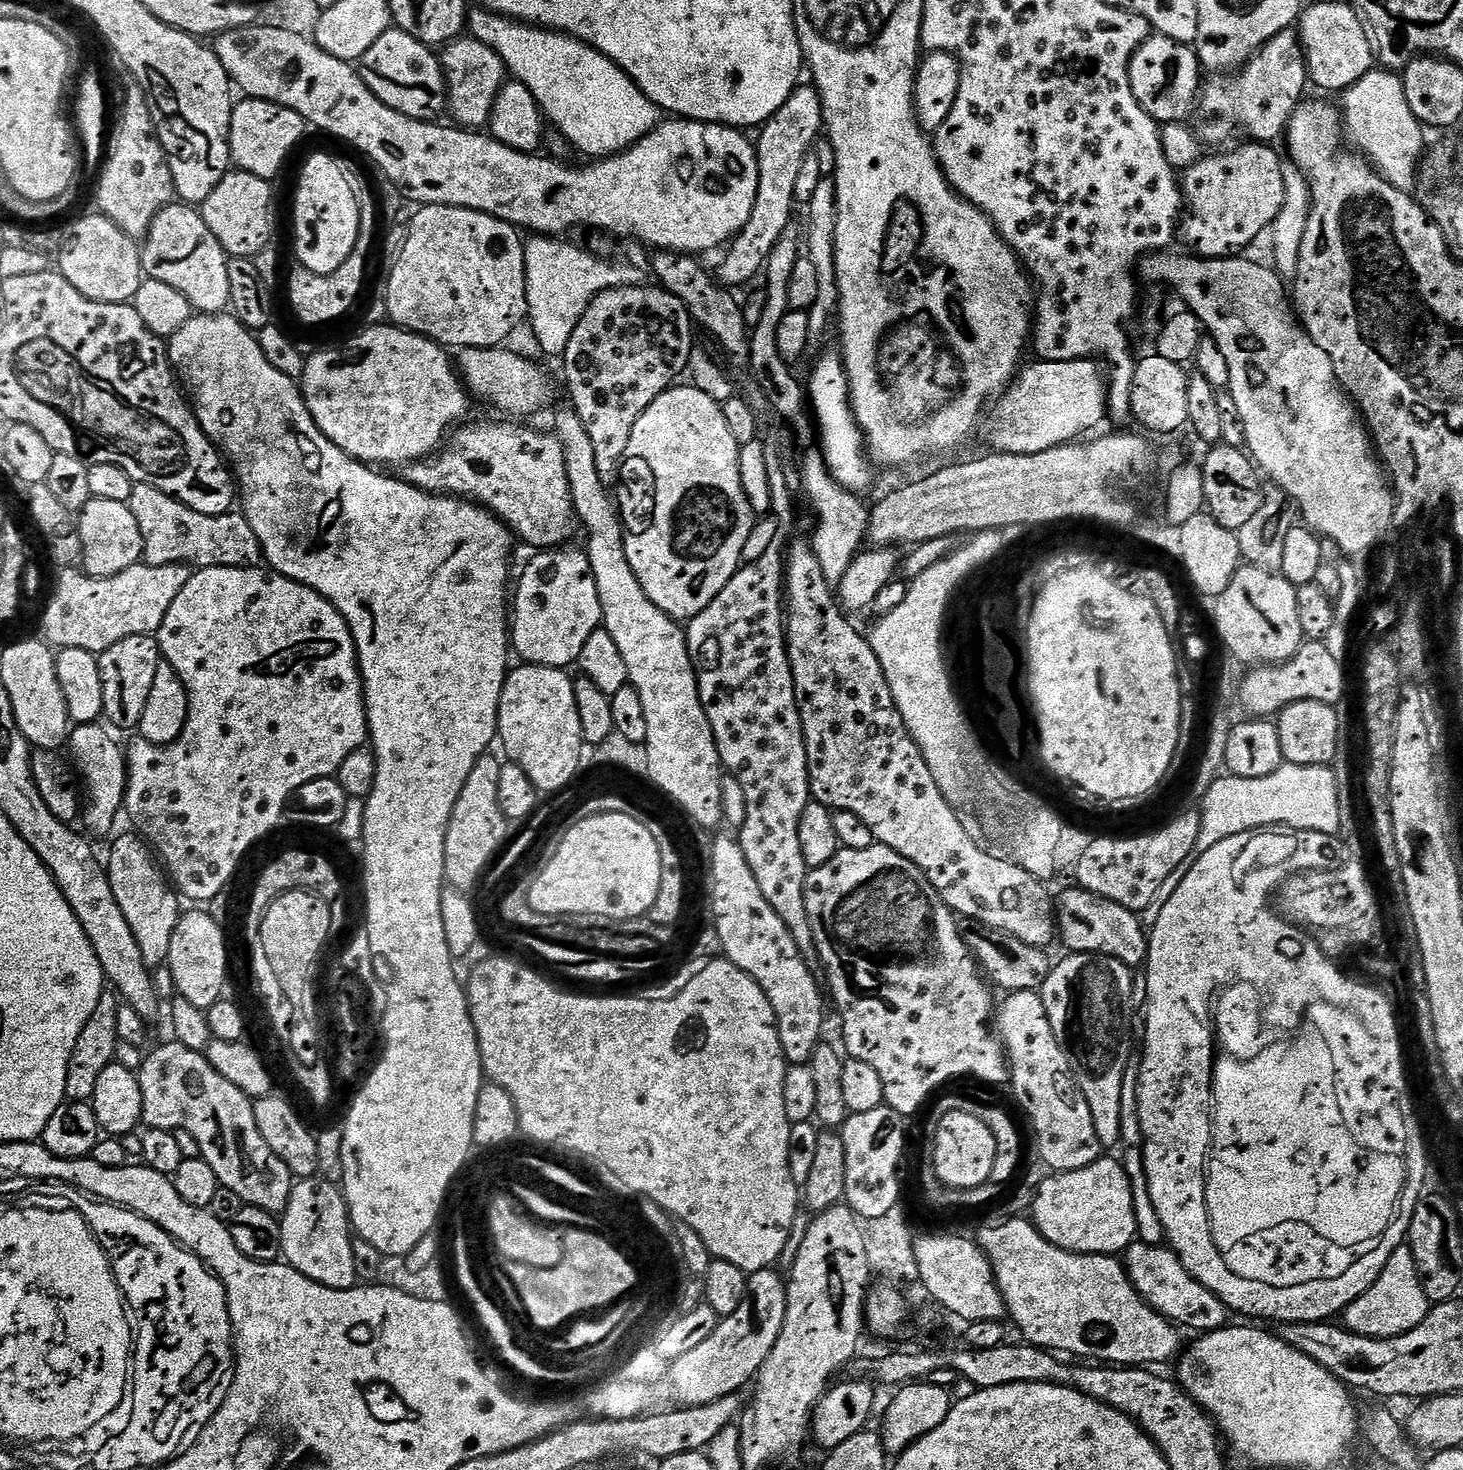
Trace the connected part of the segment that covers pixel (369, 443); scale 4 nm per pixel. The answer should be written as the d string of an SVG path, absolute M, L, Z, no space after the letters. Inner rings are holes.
M368 326L365 329L349 344L316 352L305 359L304 401L322 434L353 460L369 466L415 464L437 451L445 443L446 433L465 419L469 393L454 367L453 357L451 360L448 357L451 355L433 340L395 326Z

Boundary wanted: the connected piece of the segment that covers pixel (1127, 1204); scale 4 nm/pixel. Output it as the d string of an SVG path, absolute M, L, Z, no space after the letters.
M1101 1158L1082 1170L1046 1178L1036 1192L1030 1219L1054 1246L1087 1256L1125 1253L1137 1239L1131 1182L1119 1159Z

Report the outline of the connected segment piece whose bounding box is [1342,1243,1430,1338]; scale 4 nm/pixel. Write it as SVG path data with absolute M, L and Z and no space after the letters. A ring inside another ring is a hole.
M1407 1243L1399 1244L1390 1254L1386 1266L1371 1286L1362 1295L1349 1304L1342 1313L1343 1327L1359 1336L1370 1338L1394 1338L1414 1330L1426 1318L1430 1307L1428 1296L1418 1274L1416 1259Z

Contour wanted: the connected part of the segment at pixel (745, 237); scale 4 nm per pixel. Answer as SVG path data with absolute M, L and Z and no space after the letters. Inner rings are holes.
M798 86L792 91L790 98L786 98L784 105L760 128L760 139L755 141L756 157L758 158L758 194L754 194L754 210L750 210L750 222L746 222L746 226L739 234L732 237L727 245L726 251L728 253L721 258L720 272L718 271L720 283L729 289L739 289L739 284L748 284L755 276L757 279L763 273L778 238L782 238L782 234L793 223L792 208L797 207L794 198L794 185L802 166L802 158L806 158L813 151L812 143L819 136L821 139L824 127L820 93L816 91L815 87L804 87Z

